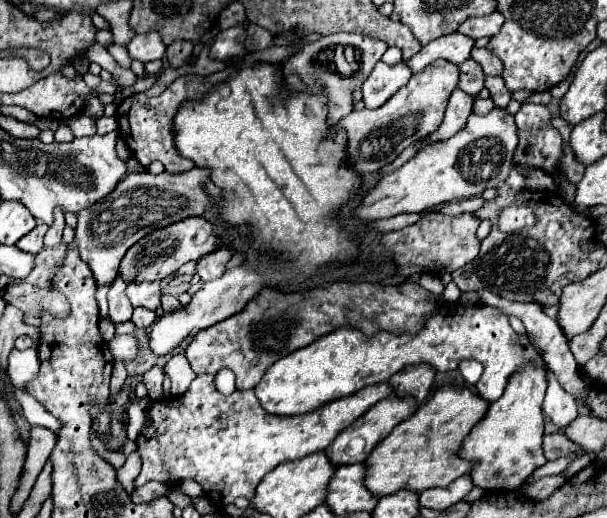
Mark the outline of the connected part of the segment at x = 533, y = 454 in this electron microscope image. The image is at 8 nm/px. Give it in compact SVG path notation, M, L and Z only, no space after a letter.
M537 362L525 364L525 368L517 372L517 376L509 378L509 384L505 386L503 396L491 402L485 418L463 440L461 456L467 460L479 462L469 474L475 486L481 486L487 490L493 490L493 488L513 490L521 486L523 478L527 478L535 468L547 462L543 456L543 448L541 448L543 424L545 424L543 414L541 414L541 402L545 396L545 388L547 388L545 366Z

